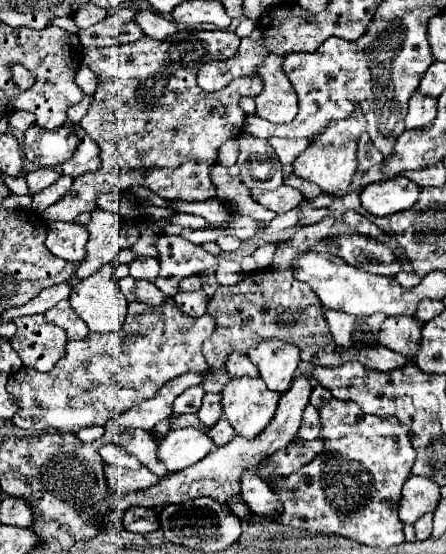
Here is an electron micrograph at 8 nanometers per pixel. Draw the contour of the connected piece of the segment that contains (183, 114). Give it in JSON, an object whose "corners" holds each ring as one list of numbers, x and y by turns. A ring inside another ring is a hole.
{"corners":[[177,31,175,35,171,35,171,39,151,39,151,37,141,37,139,41,135,43,127,43,127,45,113,45,113,47,103,47,103,49,95,49,95,47,89,47,85,49,85,59,83,59,83,65,87,65,95,75,97,75,97,91,93,93,93,103,87,111,87,115,81,119,81,127,91,135,93,141,97,141,97,145,101,147,101,153,99,153,99,159,101,159,101,167,99,171,91,173,91,175,81,175,73,181,69,193,59,199,57,203,53,203,49,209,45,209,43,213,43,219,47,221,73,221,75,215,79,213,93,213,97,209,97,197,101,193,115,193,115,191,129,191,133,187,145,187,153,193,157,193,159,197,177,197,179,201,207,201,207,199,213,199,215,197,215,185,211,183,211,177,209,177,209,169,217,163,217,151,219,147,229,141,229,139,235,139,243,133,243,111,239,107,239,99,243,95,257,95,259,91,255,87,251,87,251,91,237,91,237,95,229,97,233,101,213,101,213,95,203,91,199,85,197,85,197,71,201,65,205,63,211,63,211,61,219,61,219,59,227,59,231,55,235,55,235,51,239,49,239,37,233,33,233,31]]}

